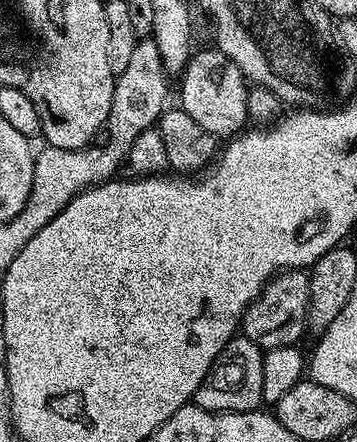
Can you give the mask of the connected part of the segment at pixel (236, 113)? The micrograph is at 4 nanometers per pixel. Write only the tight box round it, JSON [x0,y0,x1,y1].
[179,48,250,139]

